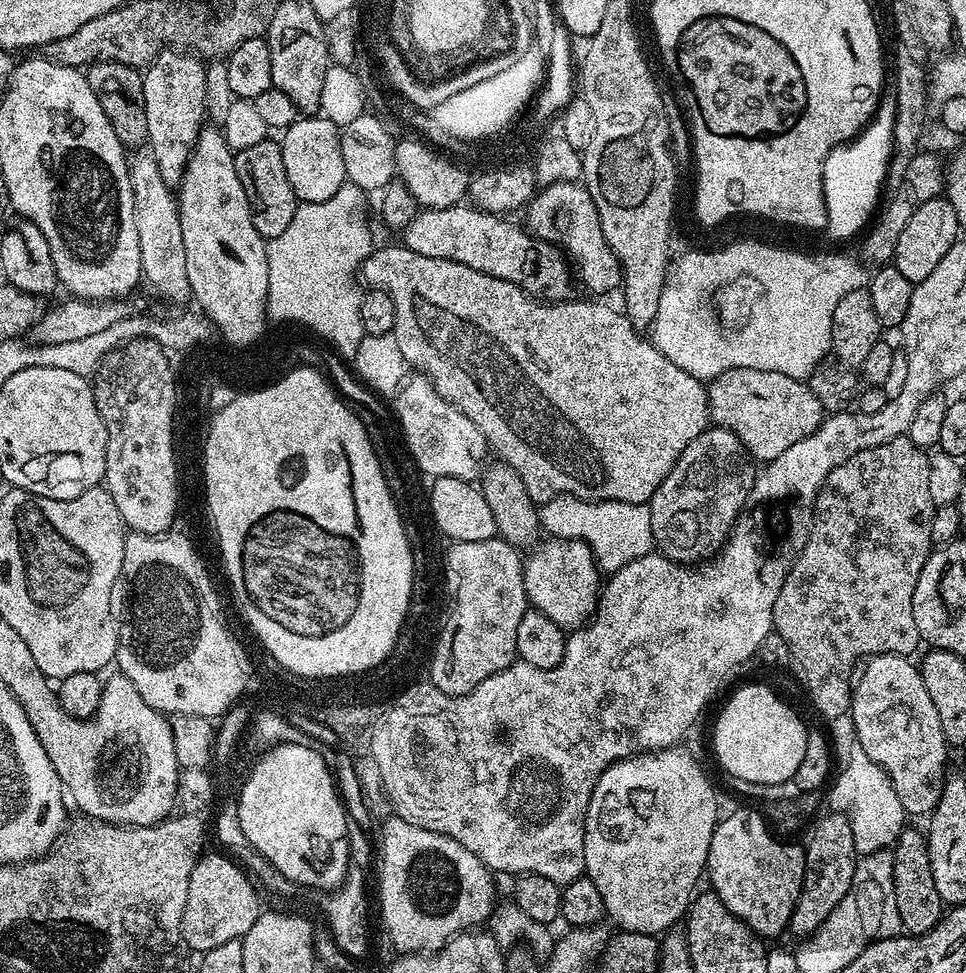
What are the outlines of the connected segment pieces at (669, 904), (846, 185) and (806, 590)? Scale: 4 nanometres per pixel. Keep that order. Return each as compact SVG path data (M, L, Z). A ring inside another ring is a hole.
M673 746L655 752L641 752L625 760L620 760L605 770L602 778L598 778L598 782L594 786L594 794L590 794L590 802L584 819L584 871L594 882L594 886L598 886L598 894L602 894L607 919L609 921L612 919L617 924L617 929L654 937L659 937L661 934L675 929L679 925L676 923L679 920L681 923L685 919L687 910L697 895L696 883L705 875L708 866L710 838L718 823L716 792L712 789L712 784L708 781L703 766L690 753L683 752L682 749L683 747Z
M885 81L876 115L855 139L840 145L827 156L823 170L824 197L827 204L827 233L848 238L860 231L871 216L883 189L892 156L893 122L897 110L895 81Z
M905 434L898 438L890 438L890 442L882 442L882 446L874 446L870 450L862 450L854 454L846 462L842 462L824 479L824 485L815 498L812 510L812 530L808 534L806 546L796 555L796 561L788 569L782 582L782 590L774 602L772 627L781 636L782 642L789 647L791 659L801 668L800 676L804 679L804 688L816 707L820 716L825 716L828 722L839 716L849 715L852 706L852 690L854 687L854 669L865 658L874 656L907 656L913 655L916 647L921 647L922 641L918 634L918 626L914 626L914 586L918 586L918 574L922 574L922 566L926 566L926 558L933 550L930 538L930 522L934 505L930 498L930 462L929 453L923 448L914 446L914 442Z

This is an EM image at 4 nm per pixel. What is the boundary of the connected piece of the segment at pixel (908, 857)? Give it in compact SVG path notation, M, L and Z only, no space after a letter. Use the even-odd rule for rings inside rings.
M912 826L905 827L891 849L894 866L894 902L898 902L898 918L901 929L909 936L921 936L934 930L946 911L944 899L934 887L934 870L930 870L928 838Z

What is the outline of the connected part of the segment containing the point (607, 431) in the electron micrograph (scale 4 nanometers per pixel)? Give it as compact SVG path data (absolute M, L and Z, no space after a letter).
M397 246L397 248L377 247L371 256L365 258L362 267L362 280L363 276L366 282L365 285L367 285L368 288L382 288L390 294L390 298L394 298L394 314L396 315L396 331L394 335L407 367L415 370L419 375L425 376L434 386L434 390L438 390L438 394L442 394L442 398L446 402L453 404L459 412L466 414L466 418L470 418L470 422L474 422L474 426L478 426L478 430L484 435L484 440L487 442L489 449L491 449L493 453L497 452L497 454L500 455L497 457L499 457L503 463L509 464L518 474L518 478L522 478L522 486L526 486L530 498L538 506L550 502L555 496L577 496L583 500L613 500L614 502L647 504L648 501L651 500L654 490L658 490L662 478L666 478L666 474L670 474L674 462L678 462L682 450L686 450L686 446L690 446L690 442L694 442L694 438L698 438L698 434L702 434L710 426L710 417L708 415L708 390L705 381L699 380L697 376L692 376L686 370L682 370L682 366L674 366L674 362L670 362L670 358L666 358L656 349L656 346L652 343L651 339L644 337L643 340L643 338L640 337L643 335L633 327L623 311L616 309L615 312L610 305L604 304L608 302L597 302L592 298L584 298L588 300L576 300L577 298L572 298L567 302L543 302L541 300L535 300L532 296L527 296L521 288L514 286L510 282L506 282L502 278L494 278L493 276L486 275L485 272L470 270L470 266L462 266L453 260L426 258L422 254L414 254L409 248L403 246Z

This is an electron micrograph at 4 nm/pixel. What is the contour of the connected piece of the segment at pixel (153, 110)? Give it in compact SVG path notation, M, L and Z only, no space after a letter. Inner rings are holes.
M165 50L143 69L142 75L149 130L146 144L154 162L158 162L163 181L176 186L184 177L192 146L206 122L206 64L191 51Z

